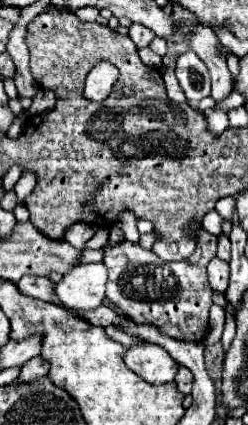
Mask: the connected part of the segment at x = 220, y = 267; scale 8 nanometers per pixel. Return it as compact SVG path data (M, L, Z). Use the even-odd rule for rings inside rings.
M213 258L207 266L207 272L209 272L209 284L211 284L213 292L225 294L227 286L229 286L229 264L219 258Z

